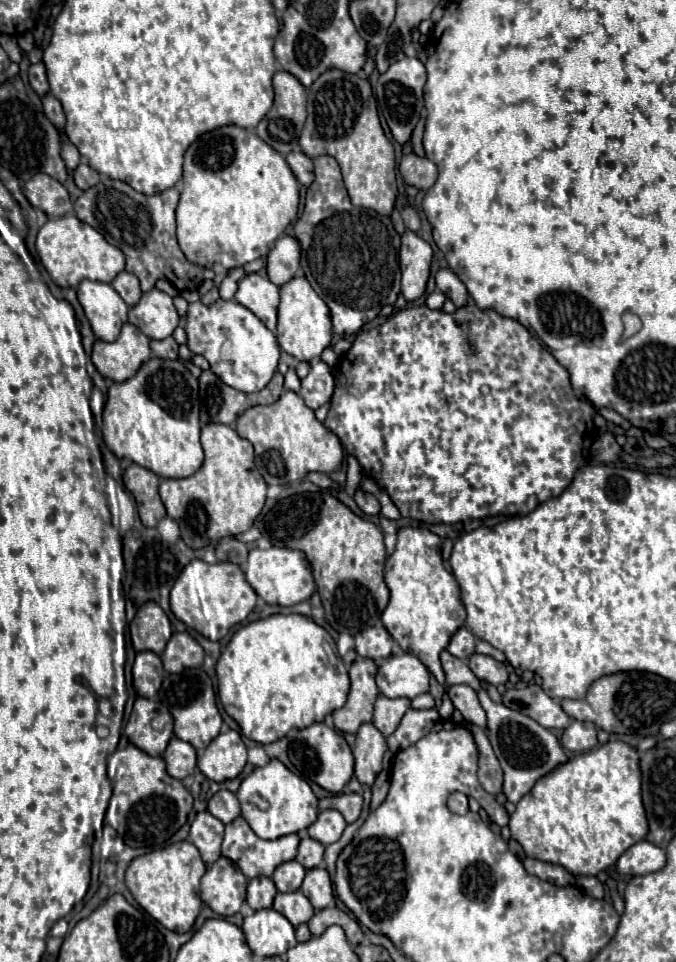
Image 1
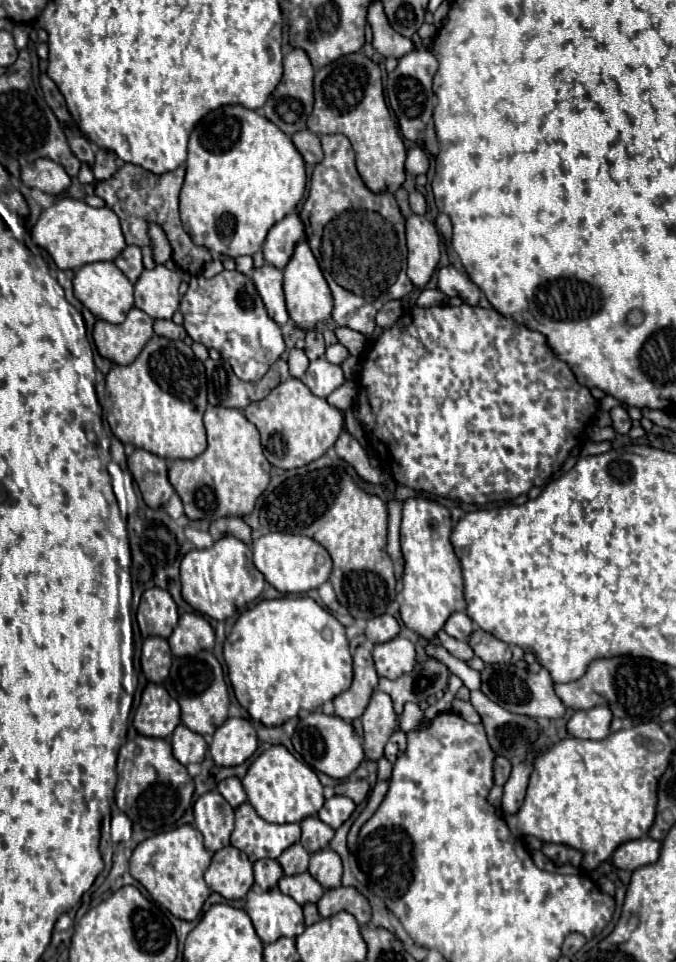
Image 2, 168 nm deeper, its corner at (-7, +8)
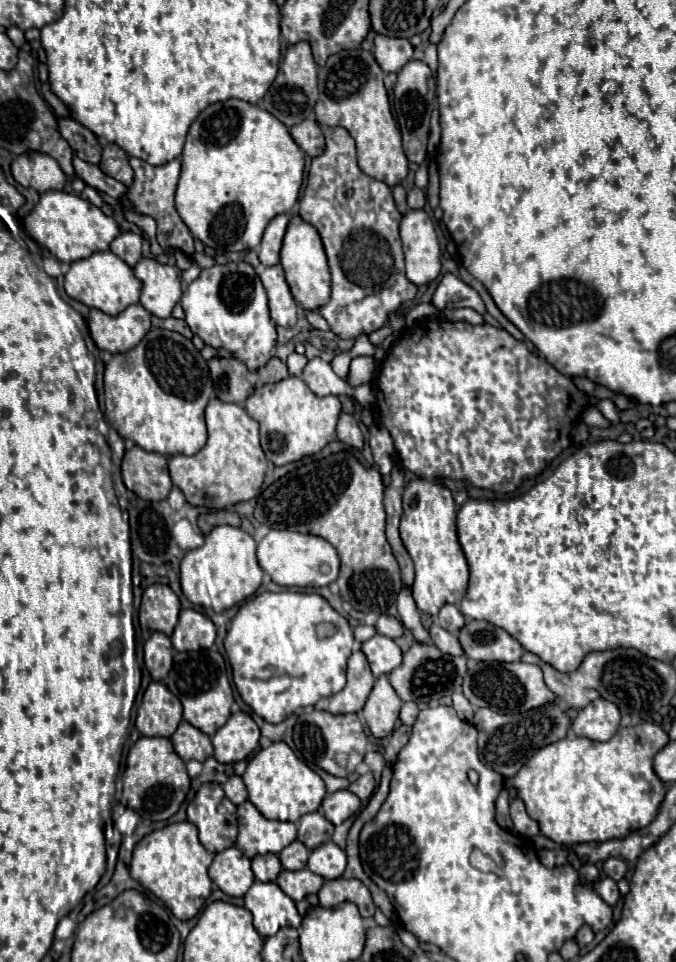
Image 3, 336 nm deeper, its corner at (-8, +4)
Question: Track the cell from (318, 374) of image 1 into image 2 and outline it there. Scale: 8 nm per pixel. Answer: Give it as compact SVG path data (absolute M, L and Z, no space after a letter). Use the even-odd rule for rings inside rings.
M315 359L309 363L309 369L303 377L303 383L317 395L317 397L327 397L333 393L337 387L341 387L347 381L343 369L339 365L329 363L327 359Z

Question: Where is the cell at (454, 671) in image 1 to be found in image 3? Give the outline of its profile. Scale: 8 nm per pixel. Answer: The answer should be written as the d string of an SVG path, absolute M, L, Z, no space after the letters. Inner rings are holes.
M432 623L432 627L428 629L428 633L430 633L434 645L436 645L440 651L444 651L444 653L448 653L448 655L464 655L464 651L460 651L460 643L458 643L456 635L448 633L448 631L442 629L438 623Z

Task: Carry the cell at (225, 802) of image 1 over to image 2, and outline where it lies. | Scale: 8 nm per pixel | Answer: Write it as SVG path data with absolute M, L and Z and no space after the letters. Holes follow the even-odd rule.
M237 777L223 779L223 781L217 785L217 791L225 797L225 801L227 801L233 809L247 801L247 793L245 793L245 789L243 789L243 785L241 785L241 781L239 781Z

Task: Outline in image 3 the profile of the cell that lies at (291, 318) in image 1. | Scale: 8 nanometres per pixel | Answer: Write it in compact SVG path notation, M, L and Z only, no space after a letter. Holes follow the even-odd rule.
M292 215L288 223L288 229L282 241L282 251L280 251L280 265L284 267L290 291L302 309L318 309L320 303L328 301L330 269L328 269L324 245L318 231L300 215Z

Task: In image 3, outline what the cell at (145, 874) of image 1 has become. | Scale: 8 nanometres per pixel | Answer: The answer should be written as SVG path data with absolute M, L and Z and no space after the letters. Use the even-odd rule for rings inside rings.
M170 823L164 829L152 831L140 839L134 849L130 863L130 875L148 891L152 891L178 919L192 919L204 901L212 893L212 881L208 877L208 867L214 855L210 855L198 839L194 823Z

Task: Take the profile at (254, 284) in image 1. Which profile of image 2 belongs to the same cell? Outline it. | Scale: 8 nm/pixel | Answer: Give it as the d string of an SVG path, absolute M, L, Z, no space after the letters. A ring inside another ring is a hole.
M263 265L259 269L253 269L251 279L267 307L269 317L277 325L287 323L289 315L287 315L285 297L283 297L283 271L279 271L277 267L271 267L271 265Z

